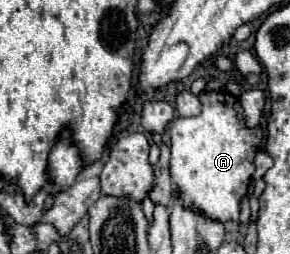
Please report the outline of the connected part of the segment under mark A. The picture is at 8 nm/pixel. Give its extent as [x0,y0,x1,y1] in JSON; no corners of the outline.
[171,91,263,221]

